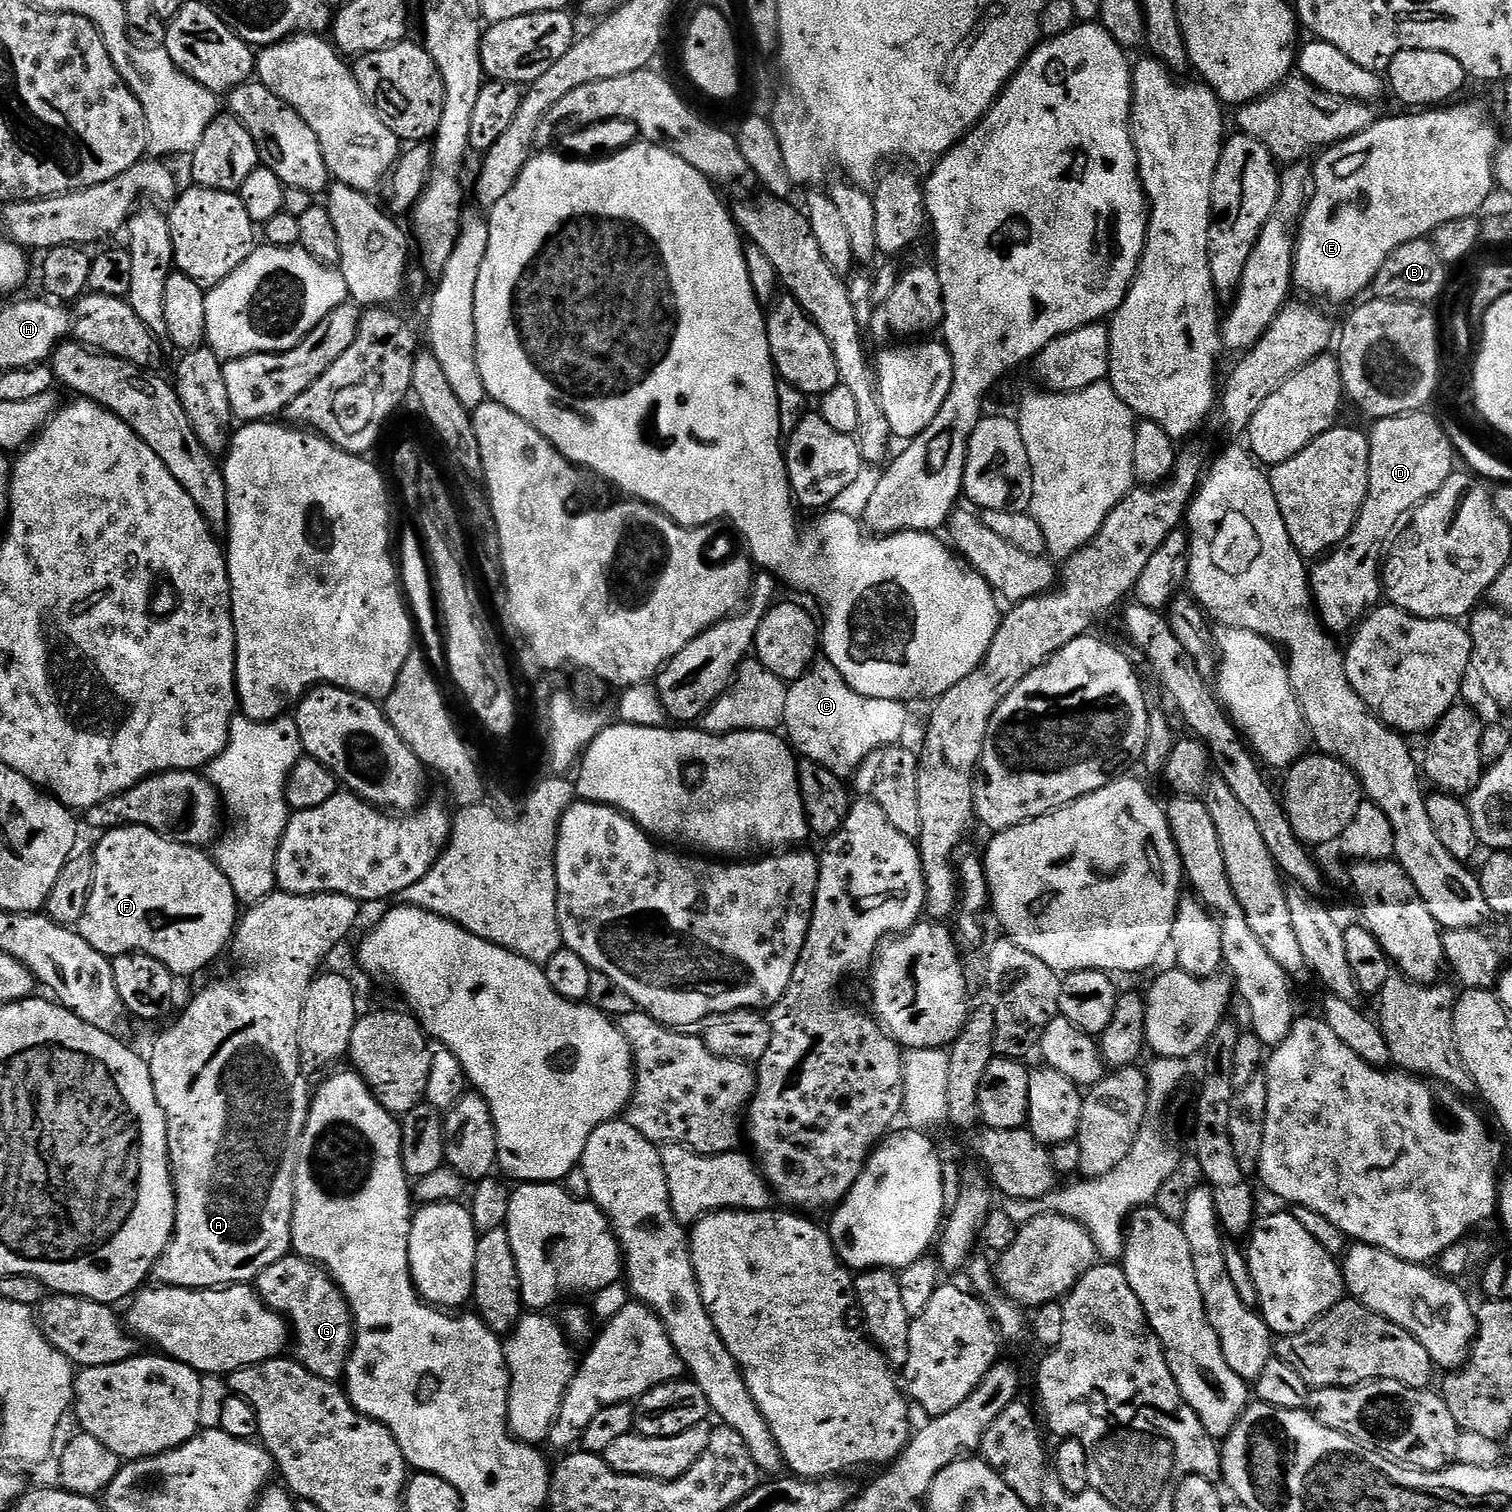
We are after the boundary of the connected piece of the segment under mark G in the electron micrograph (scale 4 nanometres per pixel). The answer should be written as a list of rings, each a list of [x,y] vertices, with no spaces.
[[[289,1254],[278,1258],[274,1266],[266,1266],[266,1270],[257,1274],[254,1287],[262,1303],[288,1321],[294,1348],[296,1344],[294,1358],[302,1367],[310,1370],[310,1374],[318,1374],[318,1378],[339,1381],[347,1373],[352,1345],[356,1343],[356,1323],[352,1321],[348,1299],[344,1297],[332,1275],[313,1260],[307,1260],[305,1256]]]

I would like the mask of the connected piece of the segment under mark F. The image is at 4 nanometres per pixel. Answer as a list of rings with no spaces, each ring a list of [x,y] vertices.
[[[130,826],[129,828],[110,828],[103,833],[104,836],[96,844],[94,859],[96,869],[94,870],[94,882],[92,883],[92,893],[86,902],[86,914],[82,914],[78,930],[94,950],[98,950],[103,956],[115,958],[125,956],[128,952],[141,952],[150,958],[158,958],[166,967],[175,972],[177,977],[192,976],[195,972],[203,970],[207,964],[212,964],[224,952],[224,947],[231,945],[234,940],[234,933],[238,927],[238,901],[226,874],[216,865],[215,859],[207,851],[192,848],[188,844],[179,844],[173,840],[167,840],[164,836],[159,836],[154,830],[143,828],[142,826]]]

